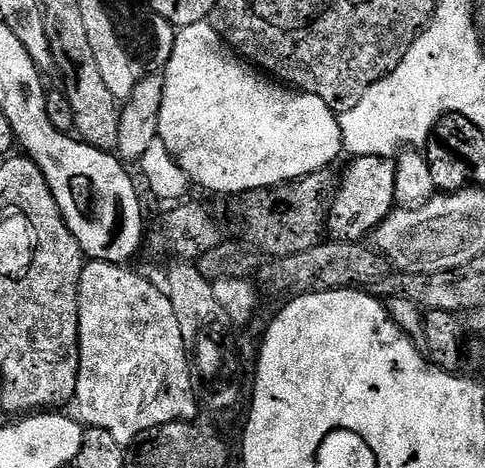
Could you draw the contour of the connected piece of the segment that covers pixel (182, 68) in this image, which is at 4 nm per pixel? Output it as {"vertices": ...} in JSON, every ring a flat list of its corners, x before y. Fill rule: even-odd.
{"vertices":[[210,21,198,22,192,26,182,27,175,35,173,44,173,56,169,60,166,70,162,71,163,78,163,99,161,100,159,112,158,141,169,148,169,152,179,161,179,167,186,172,188,179,199,186,204,186,207,190,212,190,215,194,227,194,234,196,246,194,248,190,266,190,268,188,278,188,290,182,298,182,299,179,309,174,318,174,326,171,326,166,338,156,344,153,345,147,342,140,342,132,339,127,339,118,335,111,312,94,304,94,294,88,288,88,278,81,272,80,266,73,260,72,254,65,248,64,234,50,228,48,223,39,219,37,217,31,212,28]]}

